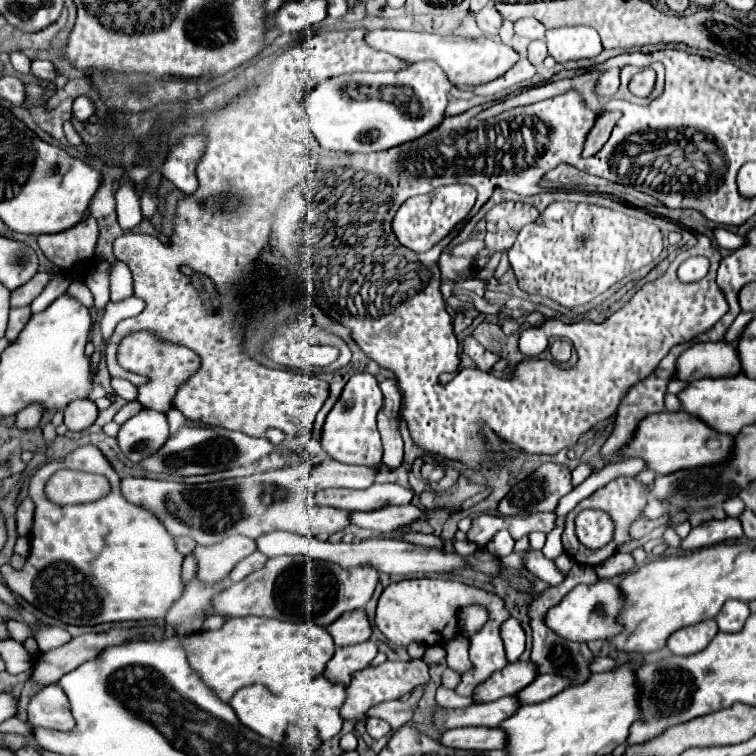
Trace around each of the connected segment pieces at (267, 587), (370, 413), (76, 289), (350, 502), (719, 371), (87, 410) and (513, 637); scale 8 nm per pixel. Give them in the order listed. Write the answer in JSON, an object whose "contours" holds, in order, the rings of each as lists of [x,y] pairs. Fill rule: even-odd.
{"contours":[[[[278,556],[268,560],[264,568],[252,572],[240,582],[230,584],[214,598],[212,614],[222,616],[268,616],[286,622],[312,622],[318,626],[332,624],[344,612],[364,608],[372,598],[380,572],[374,568],[338,568],[326,560],[310,560],[308,556]]],[[[368,372],[354,374],[348,384],[344,386],[338,402],[328,412],[326,422],[322,426],[320,444],[324,452],[346,464],[366,464],[366,466],[378,466],[382,460],[382,446],[380,446],[380,434],[376,430],[376,414],[378,406],[382,406],[382,392],[378,388],[378,380]]],[[[74,280],[72,284],[70,284],[70,288],[66,290],[66,294],[68,296],[72,296],[74,300],[78,300],[82,306],[86,306],[86,308],[92,308],[92,292],[90,292],[90,288],[84,284],[84,282],[78,282],[78,280]]],[[[372,484],[364,490],[350,488],[326,488],[314,494],[314,502],[322,506],[342,508],[342,510],[374,510],[384,504],[405,505],[412,500],[412,492],[400,484]]],[[[698,342],[680,354],[672,380],[688,382],[696,378],[722,378],[736,376],[738,372],[740,360],[732,344]]],[[[74,400],[64,410],[64,424],[72,432],[82,432],[90,428],[98,418],[98,408],[92,400]]],[[[508,618],[502,624],[500,632],[502,632],[502,640],[504,640],[504,648],[506,648],[508,660],[510,662],[518,662],[518,658],[524,652],[524,630],[522,630],[522,626],[518,624],[516,618]]]]}

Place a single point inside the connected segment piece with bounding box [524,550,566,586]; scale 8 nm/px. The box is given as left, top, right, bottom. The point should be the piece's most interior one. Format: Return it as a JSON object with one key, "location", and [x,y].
{"location":[537,565]}

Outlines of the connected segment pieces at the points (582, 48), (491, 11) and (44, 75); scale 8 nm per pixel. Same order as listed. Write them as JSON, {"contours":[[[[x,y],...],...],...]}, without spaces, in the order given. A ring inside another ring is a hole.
{"contours":[[[[588,26],[548,30],[546,44],[548,44],[548,54],[560,64],[570,62],[570,60],[596,58],[602,52],[598,32]]],[[[488,4],[486,8],[482,8],[478,14],[476,14],[476,22],[480,26],[480,30],[484,34],[490,34],[490,36],[496,36],[500,26],[502,26],[502,16],[500,12],[494,8],[494,4]]],[[[34,60],[32,62],[32,74],[34,76],[38,76],[40,80],[46,80],[46,82],[54,82],[56,80],[56,76],[58,76],[58,70],[54,68],[54,64],[52,62],[48,62],[48,60]]]]}

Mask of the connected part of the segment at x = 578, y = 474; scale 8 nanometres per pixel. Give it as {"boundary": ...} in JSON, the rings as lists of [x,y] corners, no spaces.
{"boundary":[[[582,462],[582,464],[578,464],[576,468],[574,468],[574,472],[572,472],[572,480],[574,480],[574,486],[578,486],[580,482],[584,482],[590,474],[592,474],[592,464],[590,462]]]}

